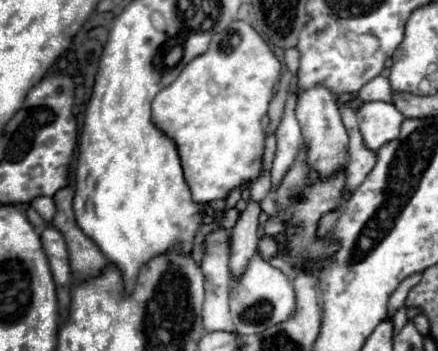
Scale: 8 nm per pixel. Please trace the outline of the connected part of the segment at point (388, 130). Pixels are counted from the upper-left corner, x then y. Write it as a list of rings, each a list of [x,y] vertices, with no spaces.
[[[368,102],[364,104],[358,114],[360,134],[364,138],[364,146],[376,152],[386,142],[392,142],[400,134],[400,124],[404,116],[396,110],[394,104],[386,102]]]

